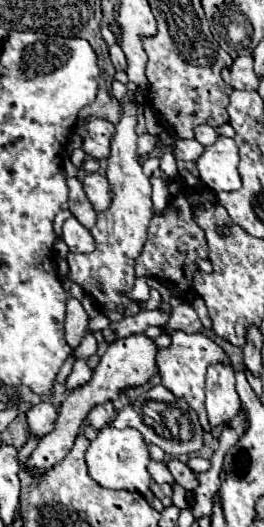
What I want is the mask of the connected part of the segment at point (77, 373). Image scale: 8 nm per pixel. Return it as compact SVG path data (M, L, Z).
M77 360L69 378L67 378L67 388L73 390L73 388L79 388L83 384L87 384L91 380L91 368L87 366L85 360Z

